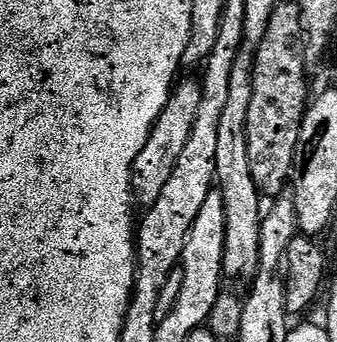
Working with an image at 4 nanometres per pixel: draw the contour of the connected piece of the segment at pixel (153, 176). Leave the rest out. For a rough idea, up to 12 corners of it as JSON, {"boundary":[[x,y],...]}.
{"boundary":[[176,81],[131,169],[138,205],[157,204],[197,124],[203,83]]}

